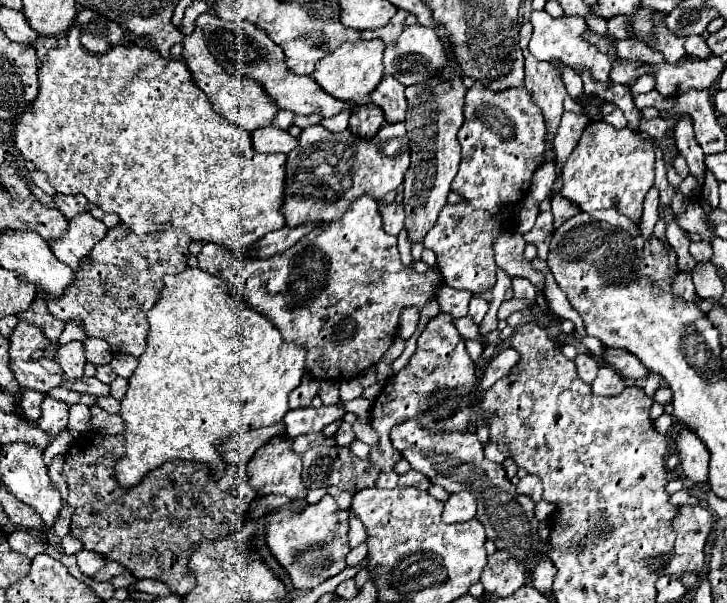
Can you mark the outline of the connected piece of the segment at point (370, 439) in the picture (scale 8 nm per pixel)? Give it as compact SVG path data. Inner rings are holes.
M357 420L357 422L353 424L353 430L355 430L357 440L361 440L361 442L365 442L365 444L369 444L369 446L377 446L377 432L373 430L373 426L371 426L369 422Z

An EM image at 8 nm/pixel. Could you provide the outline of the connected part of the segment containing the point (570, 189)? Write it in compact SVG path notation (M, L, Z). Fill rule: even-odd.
M603 120L591 122L583 134L571 158L563 166L563 192L561 196L575 202L583 212L595 212L601 208L619 208L635 224L641 222L643 200L653 186L655 150L653 142L641 138L629 128L615 128Z

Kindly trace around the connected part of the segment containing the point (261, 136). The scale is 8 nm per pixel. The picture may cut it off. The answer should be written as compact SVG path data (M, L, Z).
M261 128L251 134L253 148L261 154L289 154L293 148L297 148L297 138L293 138L287 130L279 128Z

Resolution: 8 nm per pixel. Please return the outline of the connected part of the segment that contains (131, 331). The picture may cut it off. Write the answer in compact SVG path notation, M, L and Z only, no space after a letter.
M117 224L95 244L89 260L75 270L77 280L69 284L69 292L61 300L45 300L47 308L57 320L65 324L77 322L85 334L107 340L109 350L115 354L127 352L139 358L147 346L147 312L163 290L163 276L179 274L187 268L189 242L191 238L177 226L137 236L125 224Z

